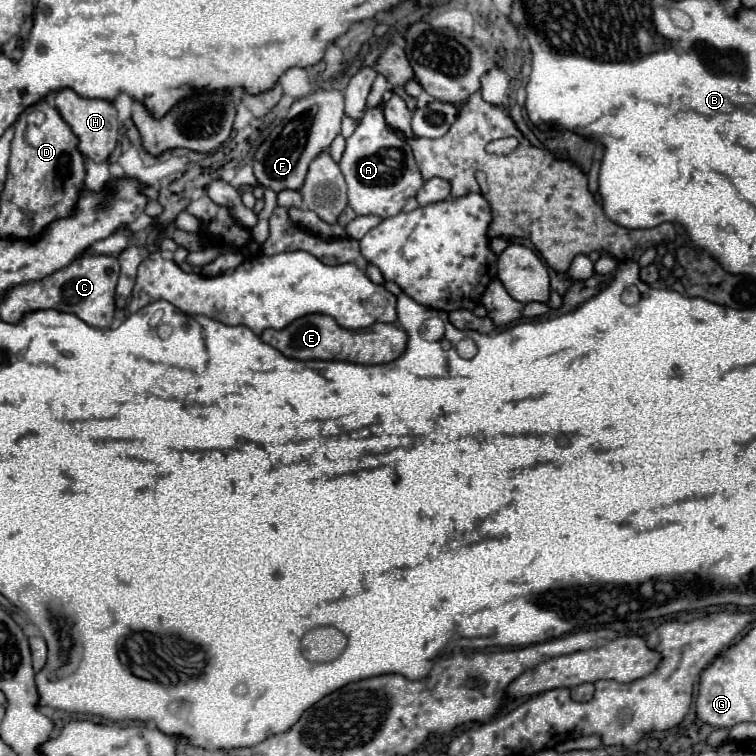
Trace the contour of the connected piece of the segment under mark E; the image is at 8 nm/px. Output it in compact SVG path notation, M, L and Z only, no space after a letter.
M312 313L304 315L296 321L292 321L284 329L266 329L262 335L262 341L278 349L284 357L288 359L334 359L334 361L348 361L348 363L362 363L362 365L380 365L380 363L390 363L398 359L404 353L404 339L406 331L392 323L374 323L368 329L344 329L336 323L334 317L322 315L322 313Z

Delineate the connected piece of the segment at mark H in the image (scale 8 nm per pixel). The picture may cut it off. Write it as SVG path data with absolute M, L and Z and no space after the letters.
M62 89L56 93L56 109L60 111L62 119L70 125L70 129L74 131L74 135L78 137L78 149L80 153L96 163L104 163L108 161L108 157L112 155L112 151L116 149L116 141L118 141L118 121L116 121L116 109L112 103L104 101L104 99L84 99L80 95L76 95L72 89Z

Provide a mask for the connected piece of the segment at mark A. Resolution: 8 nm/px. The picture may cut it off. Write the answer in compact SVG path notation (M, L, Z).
M380 105L368 109L352 137L346 139L346 151L340 165L348 185L348 205L358 215L378 215L380 219L394 217L424 183L410 145L388 127Z

